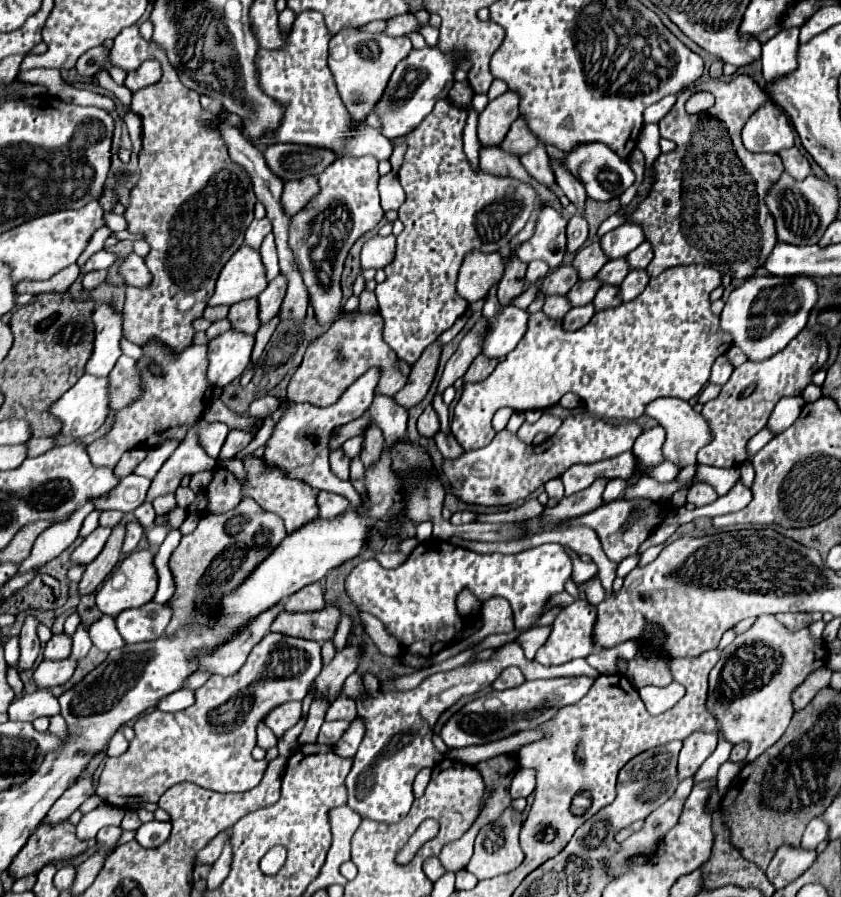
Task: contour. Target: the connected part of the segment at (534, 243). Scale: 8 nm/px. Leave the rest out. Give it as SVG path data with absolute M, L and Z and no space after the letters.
M541 205L539 215L535 219L535 231L533 235L515 247L515 255L523 263L531 263L535 259L541 259L549 265L549 269L557 269L565 257L567 251L567 239L565 239L565 225L567 219L563 219L561 213L555 213L555 209Z

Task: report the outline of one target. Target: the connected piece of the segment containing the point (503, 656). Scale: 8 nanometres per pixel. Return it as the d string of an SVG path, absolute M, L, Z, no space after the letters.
M517 643L503 645L491 659L473 665L463 665L447 673L435 673L421 681L419 687L409 691L389 691L389 693L367 693L357 701L357 711L365 717L367 731L355 753L351 773L347 775L347 805L357 811L363 819L373 819L377 823L397 823L401 821L413 805L413 779L423 767L437 765L443 755L433 747L431 733L437 717L451 707L459 697L473 695L489 687L495 677L505 667L519 667L525 679L555 679L555 677L597 677L599 671L589 667L585 661L569 661L565 669L547 669L535 661L527 661Z

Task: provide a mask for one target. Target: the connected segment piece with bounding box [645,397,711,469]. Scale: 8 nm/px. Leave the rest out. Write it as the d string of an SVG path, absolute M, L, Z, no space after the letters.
M659 397L645 407L645 415L653 417L667 431L667 439L663 445L663 455L667 461L675 463L679 469L697 463L695 455L703 445L707 445L711 435L709 435L709 429L707 429L707 423L703 421L703 417L699 413L695 413L687 401L675 399L675 397Z

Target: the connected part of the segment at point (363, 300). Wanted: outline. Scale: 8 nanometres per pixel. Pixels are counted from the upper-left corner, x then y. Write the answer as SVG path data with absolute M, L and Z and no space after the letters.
M363 291L361 297L359 297L359 309L357 309L357 311L359 311L359 313L369 313L369 315L377 313L379 307L377 307L377 299L375 299L375 295L369 293L369 291Z

